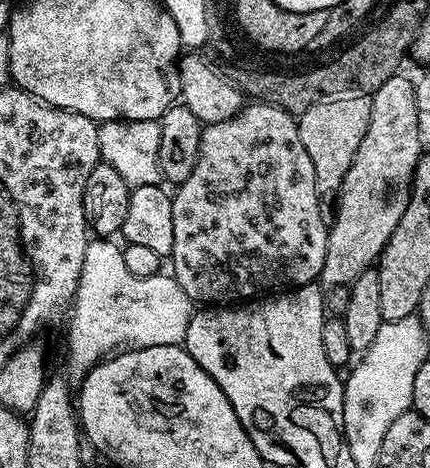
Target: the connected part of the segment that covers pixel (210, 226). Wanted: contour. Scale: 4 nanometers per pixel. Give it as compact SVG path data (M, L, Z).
M256 101L244 105L239 113L229 120L221 120L204 125L197 164L193 172L189 172L189 180L178 183L171 203L173 204L173 252L169 263L175 271L175 283L182 288L185 296L189 296L195 304L239 304L268 292L279 292L284 288L310 286L318 279L321 268L325 264L325 248L327 247L328 223L323 222L323 210L319 207L321 195L317 188L317 180L313 172L313 160L309 160L309 152L305 152L305 144L301 144L298 121L287 111L268 103Z

